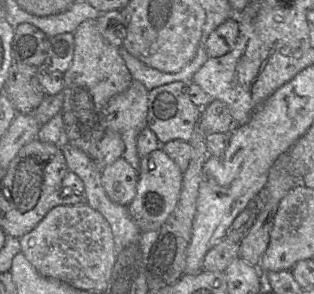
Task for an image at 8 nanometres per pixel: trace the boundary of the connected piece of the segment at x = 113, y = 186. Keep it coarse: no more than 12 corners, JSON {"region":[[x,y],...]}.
{"region":[[123,157],[102,169],[111,201],[128,206],[138,172]]}

